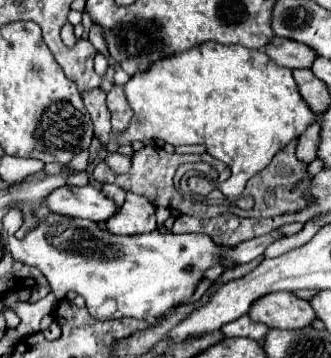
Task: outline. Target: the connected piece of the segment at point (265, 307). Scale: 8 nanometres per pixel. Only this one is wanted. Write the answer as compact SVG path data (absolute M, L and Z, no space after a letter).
M271 292L261 296L251 304L249 316L269 328L305 328L315 318L307 300L301 300L291 292Z

